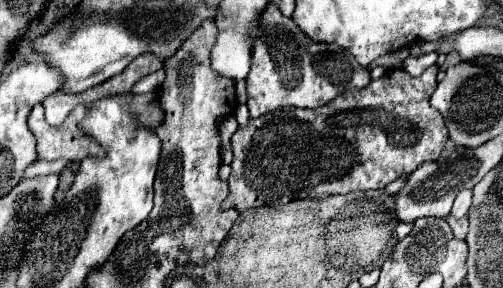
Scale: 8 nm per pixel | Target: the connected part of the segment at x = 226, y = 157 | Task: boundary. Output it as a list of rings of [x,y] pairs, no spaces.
[[[225,116],[223,120],[219,120],[219,132],[221,132],[221,162],[223,164],[231,164],[233,152],[231,152],[231,136],[233,132],[239,128],[235,116]]]

